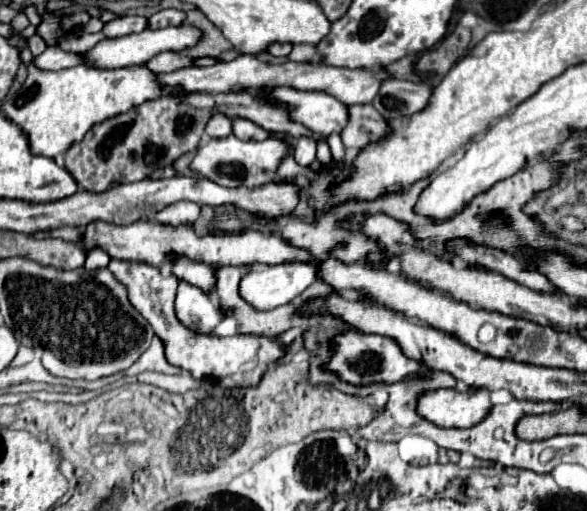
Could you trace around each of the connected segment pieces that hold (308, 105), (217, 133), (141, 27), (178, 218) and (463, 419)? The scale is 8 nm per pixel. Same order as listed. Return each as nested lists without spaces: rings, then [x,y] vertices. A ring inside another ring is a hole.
[[[277,87],[271,89],[269,101],[285,103],[289,115],[295,121],[301,121],[305,127],[321,135],[341,135],[341,131],[349,123],[349,105],[323,91],[299,91],[293,87]]]
[[[221,113],[213,115],[213,117],[211,117],[211,121],[209,121],[209,123],[207,123],[207,127],[205,127],[205,133],[207,133],[209,137],[213,137],[213,139],[221,139],[221,137],[231,135],[231,133],[233,133],[231,119],[229,119],[229,117],[225,117],[225,115],[221,115]]]
[[[119,17],[119,19],[105,23],[103,33],[105,37],[123,37],[123,35],[145,31],[147,27],[149,27],[147,17]]]
[[[179,201],[177,205],[169,205],[161,213],[155,213],[149,221],[151,223],[165,223],[165,225],[181,225],[181,223],[195,223],[199,217],[201,207],[191,201]]]
[[[427,389],[419,393],[417,399],[417,413],[425,417],[427,421],[439,425],[439,427],[469,427],[481,421],[485,413],[489,411],[489,391],[477,389],[477,391],[457,391],[457,389]]]

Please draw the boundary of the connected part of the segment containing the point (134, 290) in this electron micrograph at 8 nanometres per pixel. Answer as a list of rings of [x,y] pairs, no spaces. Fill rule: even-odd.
[[[111,259],[109,271],[121,281],[129,291],[131,305],[151,323],[155,335],[165,345],[167,361],[175,367],[181,367],[189,371],[197,379],[213,379],[221,387],[241,387],[241,385],[257,385],[265,369],[269,367],[269,359],[277,357],[269,353],[275,349],[279,351],[279,345],[271,341],[269,337],[255,337],[255,335],[233,335],[231,337],[217,337],[197,333],[189,327],[185,327],[173,309],[173,281],[177,281],[175,275],[163,277],[159,269],[145,265],[145,263],[133,263],[133,261],[121,261]],[[271,347],[271,349],[269,349]]]

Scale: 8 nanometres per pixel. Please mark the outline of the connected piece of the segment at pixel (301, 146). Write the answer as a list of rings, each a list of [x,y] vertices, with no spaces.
[[[299,137],[295,145],[295,153],[293,153],[295,161],[303,167],[309,167],[315,161],[315,147],[317,143],[311,137]]]

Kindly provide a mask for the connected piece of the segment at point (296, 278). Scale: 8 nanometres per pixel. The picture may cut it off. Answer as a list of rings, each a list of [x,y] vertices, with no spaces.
[[[285,263],[285,265],[273,265],[273,267],[265,267],[261,271],[255,269],[247,269],[247,273],[241,277],[239,281],[239,295],[241,299],[245,299],[251,307],[259,309],[259,311],[269,311],[275,309],[279,305],[287,305],[291,303],[295,297],[299,297],[313,281],[315,281],[315,263],[309,265],[301,265],[301,263]]]

